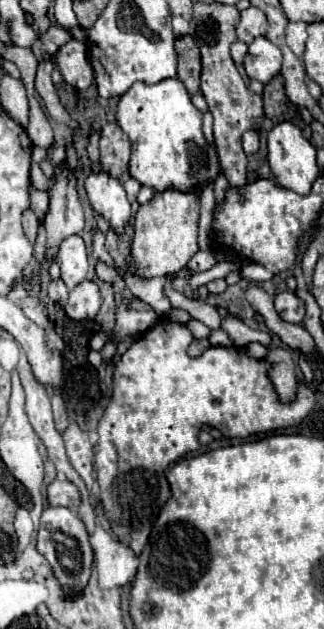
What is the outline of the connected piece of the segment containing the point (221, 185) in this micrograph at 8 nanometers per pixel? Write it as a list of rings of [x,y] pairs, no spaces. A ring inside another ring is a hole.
[[[221,173],[219,179],[215,181],[215,203],[217,203],[217,205],[223,205],[223,201],[225,201],[225,193],[227,193],[227,187],[229,187],[229,183],[227,183],[225,175]]]

